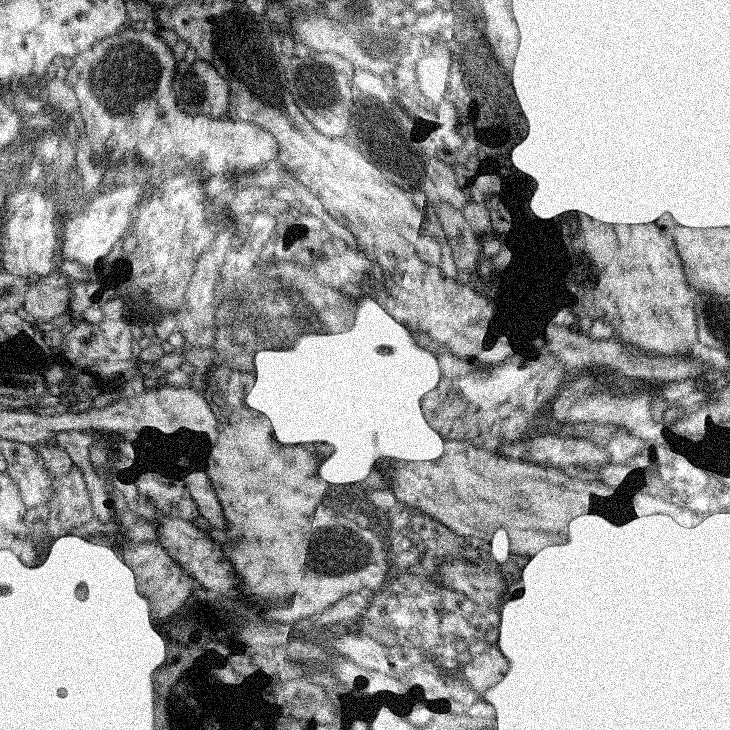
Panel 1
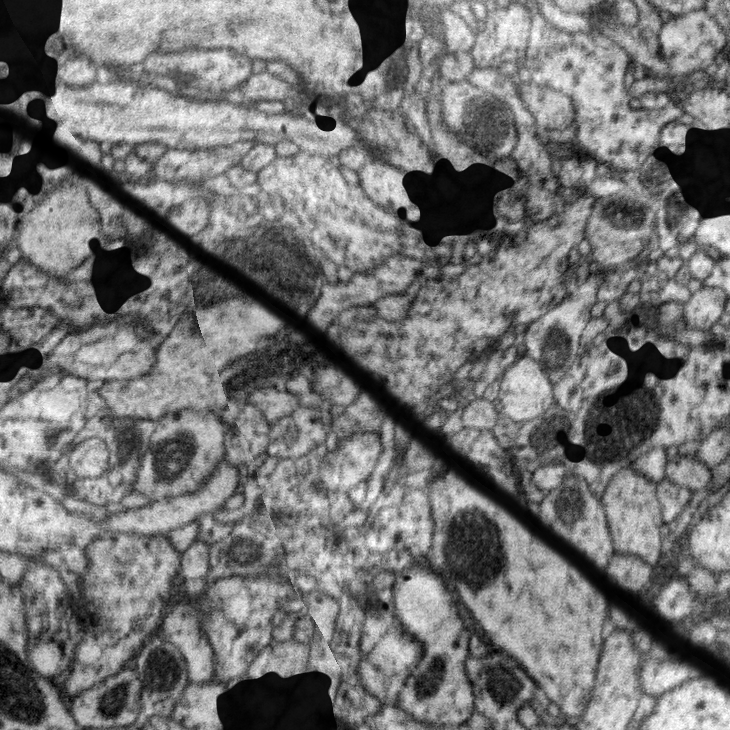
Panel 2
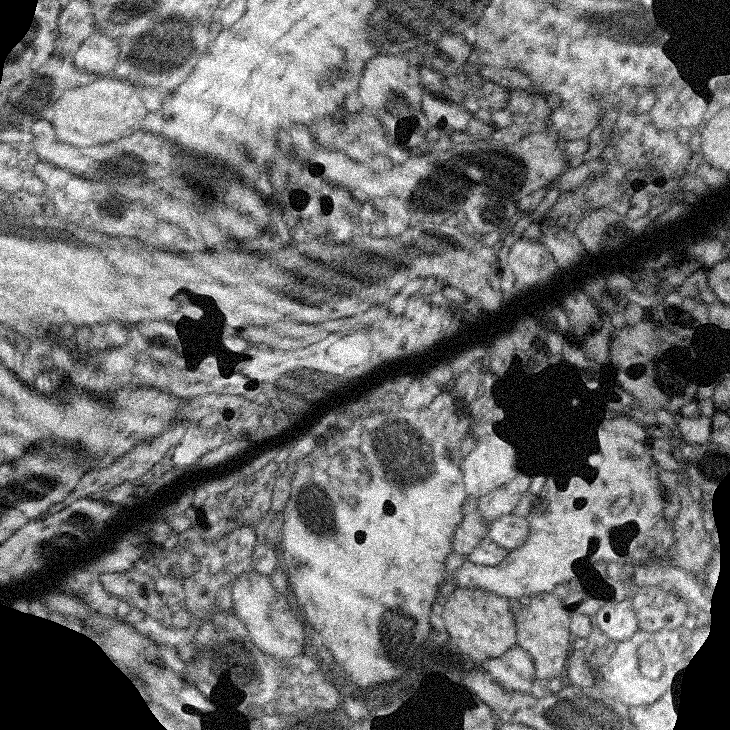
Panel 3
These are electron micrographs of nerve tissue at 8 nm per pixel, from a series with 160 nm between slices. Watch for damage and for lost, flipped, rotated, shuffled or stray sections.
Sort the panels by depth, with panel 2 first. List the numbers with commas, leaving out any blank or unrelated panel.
2, 3, 1

